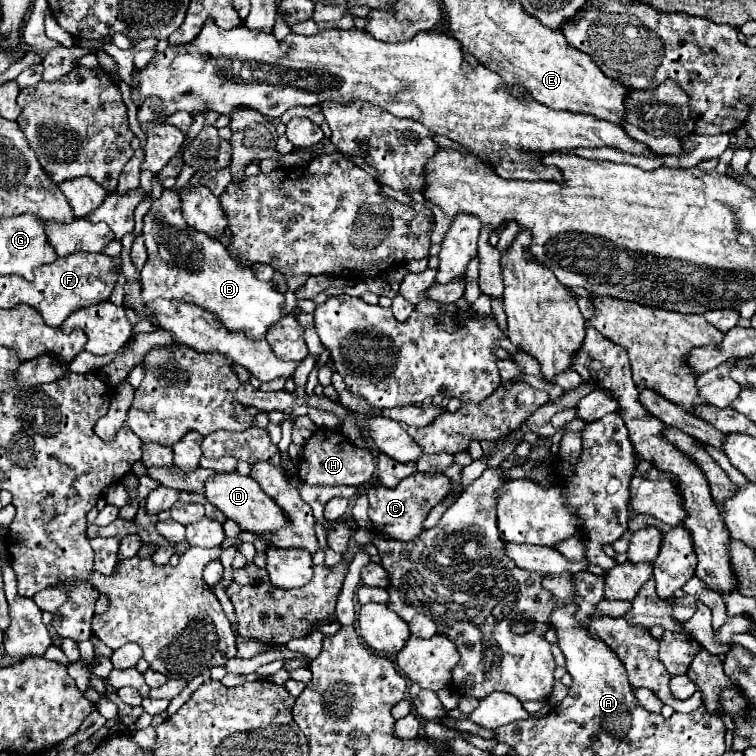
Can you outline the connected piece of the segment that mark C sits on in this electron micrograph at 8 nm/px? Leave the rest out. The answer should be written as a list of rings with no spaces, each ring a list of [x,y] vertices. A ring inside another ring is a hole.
[[[416,472],[414,476],[408,476],[396,488],[370,486],[366,490],[366,494],[370,500],[370,520],[374,524],[374,530],[386,538],[404,540],[404,542],[414,540],[422,532],[422,522],[428,516],[428,512],[438,502],[442,502],[448,492],[450,492],[450,484],[444,474],[428,476],[428,474],[420,474],[420,472]]]

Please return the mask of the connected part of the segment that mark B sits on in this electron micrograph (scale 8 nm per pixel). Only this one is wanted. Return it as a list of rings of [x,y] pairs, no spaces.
[[[164,190],[152,204],[144,216],[142,236],[148,248],[148,262],[140,272],[140,292],[144,300],[178,298],[198,304],[216,314],[226,328],[246,330],[252,338],[264,336],[264,332],[268,332],[276,320],[288,316],[284,310],[284,294],[272,280],[258,280],[254,268],[236,264],[236,258],[230,256],[224,244],[204,236],[204,232],[196,232],[186,224],[176,190]]]

